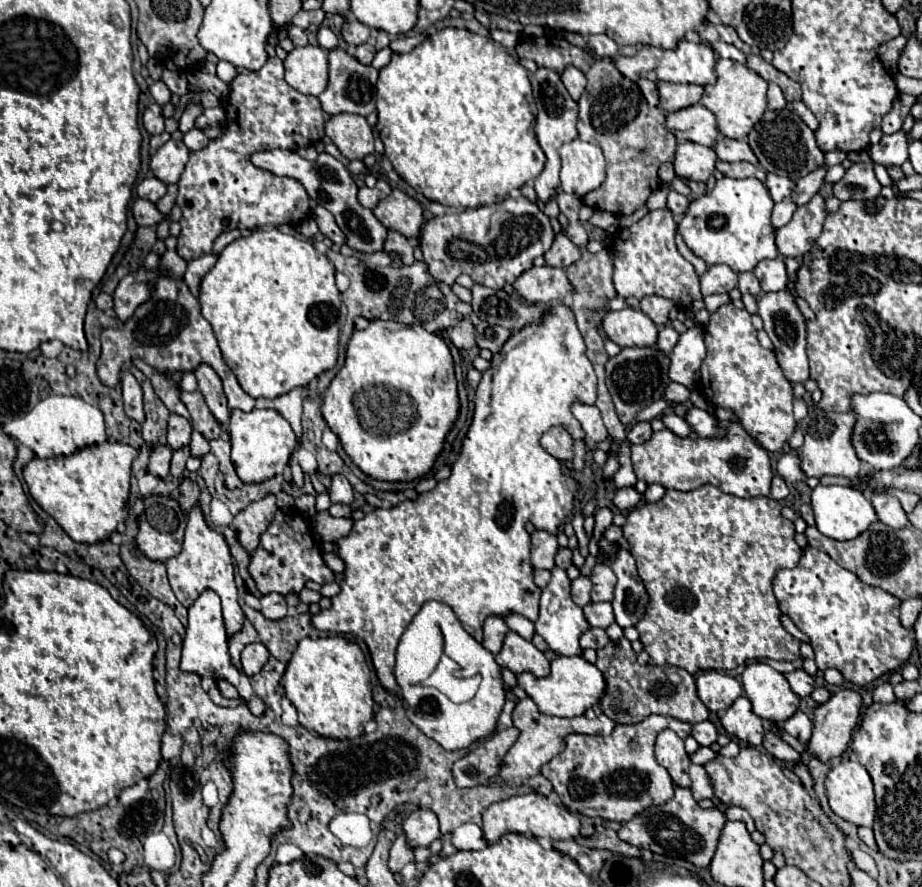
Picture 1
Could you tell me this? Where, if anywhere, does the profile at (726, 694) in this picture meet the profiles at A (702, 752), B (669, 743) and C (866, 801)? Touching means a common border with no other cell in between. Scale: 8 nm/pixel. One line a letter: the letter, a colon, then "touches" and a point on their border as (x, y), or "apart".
A: apart
B: apart
C: apart

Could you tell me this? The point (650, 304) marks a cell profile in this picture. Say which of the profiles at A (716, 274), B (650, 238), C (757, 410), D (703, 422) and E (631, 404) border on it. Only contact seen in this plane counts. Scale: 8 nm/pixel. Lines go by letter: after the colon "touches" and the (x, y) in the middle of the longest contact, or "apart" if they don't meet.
A: apart
B: touches (659, 295)
C: apart
D: apart
E: apart

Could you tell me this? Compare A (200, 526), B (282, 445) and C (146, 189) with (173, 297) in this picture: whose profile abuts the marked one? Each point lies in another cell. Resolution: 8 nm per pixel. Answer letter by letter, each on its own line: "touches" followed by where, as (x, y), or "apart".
A: apart
B: touches (242, 409)
C: apart

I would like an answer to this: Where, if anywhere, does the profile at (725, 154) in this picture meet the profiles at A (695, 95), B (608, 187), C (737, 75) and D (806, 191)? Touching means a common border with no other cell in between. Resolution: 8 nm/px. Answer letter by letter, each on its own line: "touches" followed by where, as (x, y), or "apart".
A: apart
B: apart
C: touches (732, 137)
D: apart

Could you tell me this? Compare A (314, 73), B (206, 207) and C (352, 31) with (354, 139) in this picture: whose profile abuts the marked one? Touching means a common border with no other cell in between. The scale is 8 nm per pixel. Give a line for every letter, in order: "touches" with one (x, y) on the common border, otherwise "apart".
A: apart
B: touches (324, 126)
C: apart

